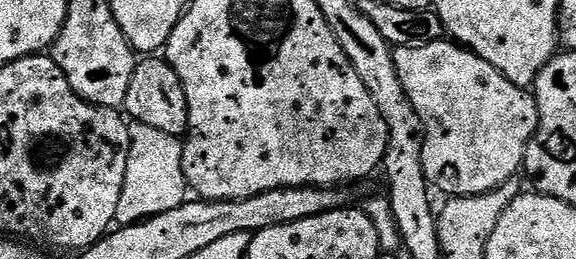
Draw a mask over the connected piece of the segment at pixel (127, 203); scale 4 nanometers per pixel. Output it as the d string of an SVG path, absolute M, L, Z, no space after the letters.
M136 122L129 124L129 137L131 146L127 158L127 178L123 178L123 194L119 194L116 218L116 223L121 226L137 224L140 220L150 220L167 210L175 210L175 206L185 203L187 199L187 185L183 174L184 143L176 136L163 134L163 130L155 130L155 126L143 126Z

